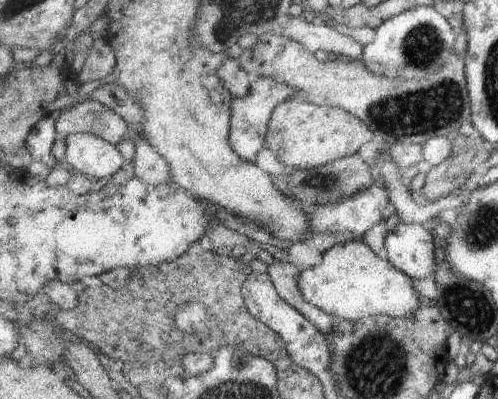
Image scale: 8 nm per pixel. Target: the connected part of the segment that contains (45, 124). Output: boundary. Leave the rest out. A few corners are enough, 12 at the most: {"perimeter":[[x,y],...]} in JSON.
{"perimeter":[[61,110],[49,113],[31,131],[27,149],[33,161],[63,164],[55,155]]}

